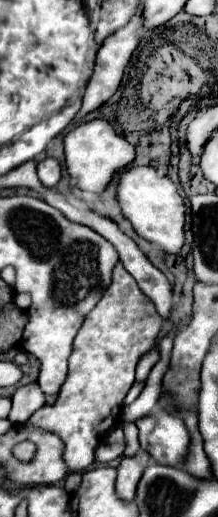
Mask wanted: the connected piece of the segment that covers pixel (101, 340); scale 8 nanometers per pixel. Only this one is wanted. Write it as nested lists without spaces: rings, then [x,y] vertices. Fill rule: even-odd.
[[[117,264],[111,286],[99,304],[87,314],[73,340],[75,350],[69,356],[69,374],[59,390],[57,402],[47,408],[39,408],[35,412],[37,416],[27,420],[33,426],[61,436],[65,442],[65,462],[71,466],[71,472],[81,472],[73,468],[75,456],[83,458],[77,460],[77,466],[83,466],[83,470],[93,462],[93,452],[99,440],[119,422],[117,418],[121,412],[121,402],[135,384],[135,366],[139,358],[153,348],[161,322],[163,318],[157,314],[153,302],[147,300],[147,296],[139,290],[133,276],[125,272],[121,264]]]

